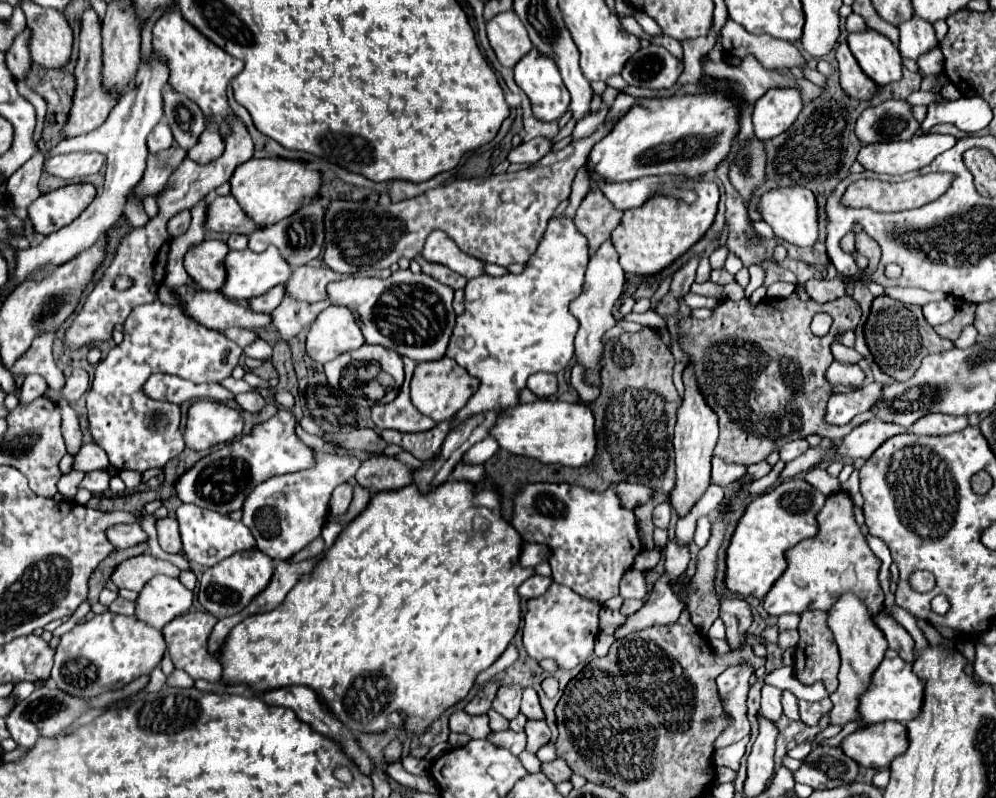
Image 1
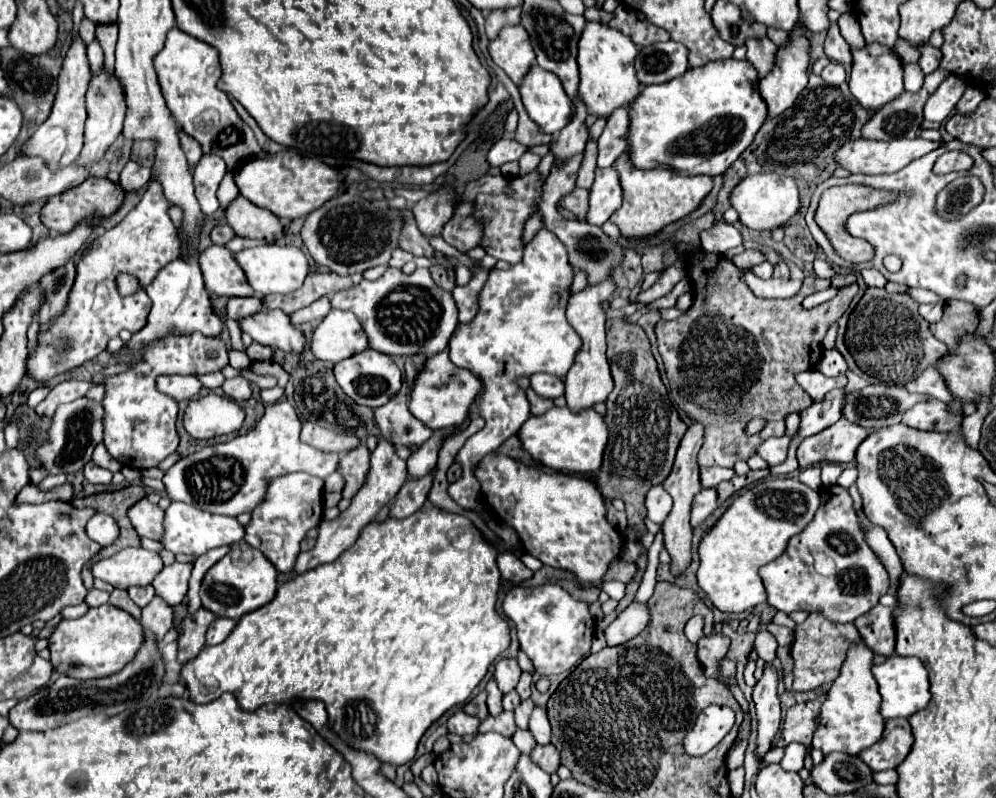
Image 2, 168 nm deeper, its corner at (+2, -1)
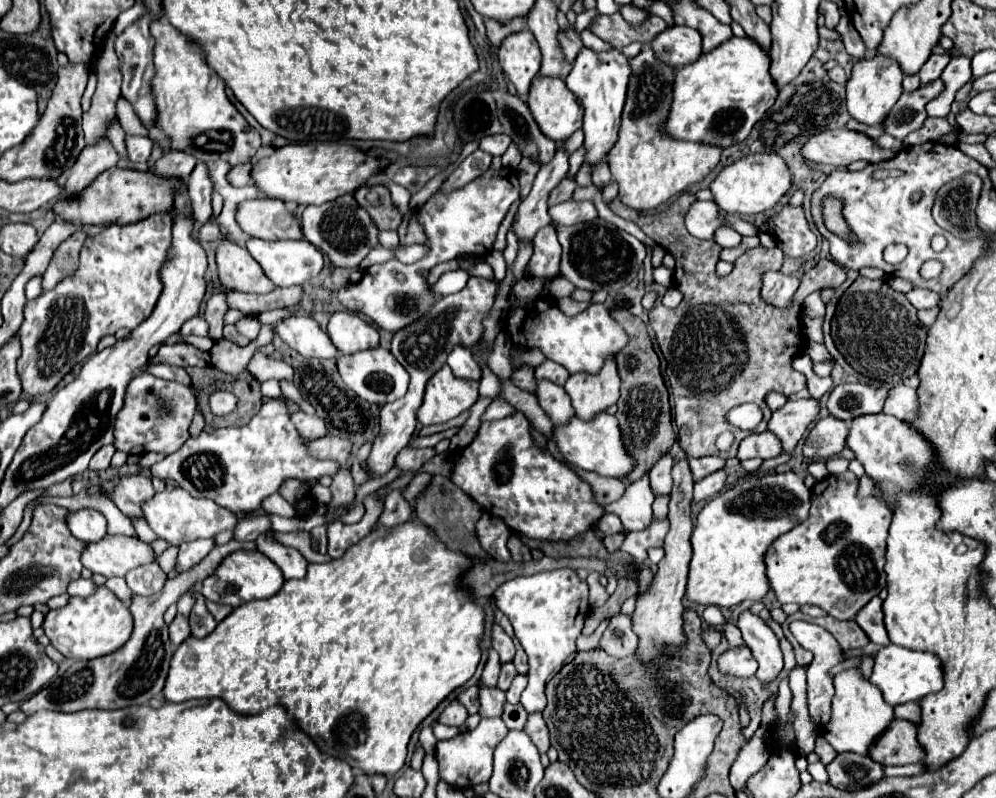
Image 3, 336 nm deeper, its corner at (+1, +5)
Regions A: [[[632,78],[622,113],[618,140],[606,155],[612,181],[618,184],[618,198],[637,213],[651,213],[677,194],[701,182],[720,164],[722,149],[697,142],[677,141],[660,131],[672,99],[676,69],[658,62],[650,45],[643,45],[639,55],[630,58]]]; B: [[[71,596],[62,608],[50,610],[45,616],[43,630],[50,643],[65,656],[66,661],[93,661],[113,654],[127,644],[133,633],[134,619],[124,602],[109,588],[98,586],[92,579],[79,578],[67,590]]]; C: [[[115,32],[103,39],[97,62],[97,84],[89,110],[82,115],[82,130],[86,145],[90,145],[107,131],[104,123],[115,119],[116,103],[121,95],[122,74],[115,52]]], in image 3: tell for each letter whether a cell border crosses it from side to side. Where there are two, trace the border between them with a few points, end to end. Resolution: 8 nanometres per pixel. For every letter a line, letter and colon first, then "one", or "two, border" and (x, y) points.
A: one
B: two, border (100, 587), (88, 596), (73, 595), (71, 597)
C: one

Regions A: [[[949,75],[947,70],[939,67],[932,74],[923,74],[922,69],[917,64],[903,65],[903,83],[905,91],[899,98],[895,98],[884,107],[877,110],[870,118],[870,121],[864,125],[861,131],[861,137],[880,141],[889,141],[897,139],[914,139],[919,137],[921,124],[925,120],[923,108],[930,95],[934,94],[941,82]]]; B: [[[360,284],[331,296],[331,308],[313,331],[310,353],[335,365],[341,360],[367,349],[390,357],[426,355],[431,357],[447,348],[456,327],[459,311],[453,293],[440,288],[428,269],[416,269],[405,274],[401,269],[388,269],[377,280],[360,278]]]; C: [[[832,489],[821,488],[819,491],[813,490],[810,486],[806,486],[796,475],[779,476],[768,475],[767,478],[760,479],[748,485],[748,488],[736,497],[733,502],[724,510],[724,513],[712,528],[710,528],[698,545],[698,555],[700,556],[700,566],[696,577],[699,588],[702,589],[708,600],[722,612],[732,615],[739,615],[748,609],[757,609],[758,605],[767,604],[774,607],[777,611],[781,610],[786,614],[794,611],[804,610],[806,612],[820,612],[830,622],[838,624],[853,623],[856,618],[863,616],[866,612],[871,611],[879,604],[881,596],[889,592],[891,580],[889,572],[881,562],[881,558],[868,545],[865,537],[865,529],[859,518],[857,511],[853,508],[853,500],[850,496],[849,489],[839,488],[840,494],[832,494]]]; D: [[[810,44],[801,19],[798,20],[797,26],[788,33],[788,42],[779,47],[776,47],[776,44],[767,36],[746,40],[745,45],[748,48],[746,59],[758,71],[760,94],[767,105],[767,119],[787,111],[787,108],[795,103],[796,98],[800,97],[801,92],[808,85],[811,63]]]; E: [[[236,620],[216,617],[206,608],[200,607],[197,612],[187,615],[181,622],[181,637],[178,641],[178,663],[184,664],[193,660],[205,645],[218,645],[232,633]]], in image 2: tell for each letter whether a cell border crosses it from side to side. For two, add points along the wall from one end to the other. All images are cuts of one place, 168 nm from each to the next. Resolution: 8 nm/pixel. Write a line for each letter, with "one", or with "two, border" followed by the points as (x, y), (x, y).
A: two, border (925, 75), (921, 87), (917, 91), (905, 91)
B: two, border (333, 309), (344, 309), (351, 311), (355, 315), (366, 334), (369, 348)
C: two, border (819, 491), (820, 503), (814, 517), (786, 544), (781, 554), (758, 571), (767, 601)
D: two, border (777, 47), (771, 70), (759, 79)
E: two, border (217, 617), (207, 627), (204, 635), (206, 644)

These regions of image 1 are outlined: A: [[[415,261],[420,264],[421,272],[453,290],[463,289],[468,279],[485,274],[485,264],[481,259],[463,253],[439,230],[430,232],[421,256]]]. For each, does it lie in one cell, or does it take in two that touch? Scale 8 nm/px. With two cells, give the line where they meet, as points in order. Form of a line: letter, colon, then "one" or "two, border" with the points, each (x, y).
A: two, border (420, 256), (428, 262), (441, 263), (451, 270), (455, 270), (466, 280)

